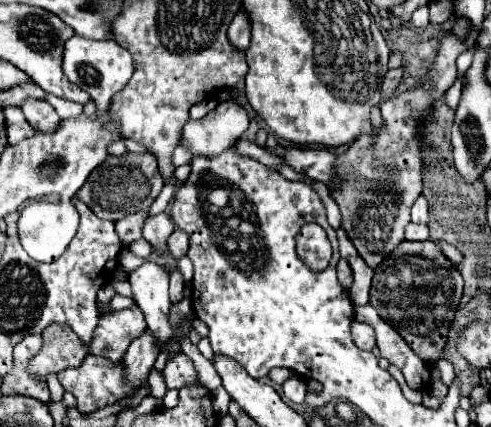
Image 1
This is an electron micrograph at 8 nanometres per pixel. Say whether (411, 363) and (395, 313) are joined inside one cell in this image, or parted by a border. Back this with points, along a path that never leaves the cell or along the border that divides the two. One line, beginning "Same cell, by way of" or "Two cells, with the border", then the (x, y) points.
Two cells, with the border (369, 303), (376, 310), (376, 313), (401, 335), (401, 338), (407, 342), (411, 350), (414, 350), (415, 354), (418, 354), (419, 358), (430, 367)

